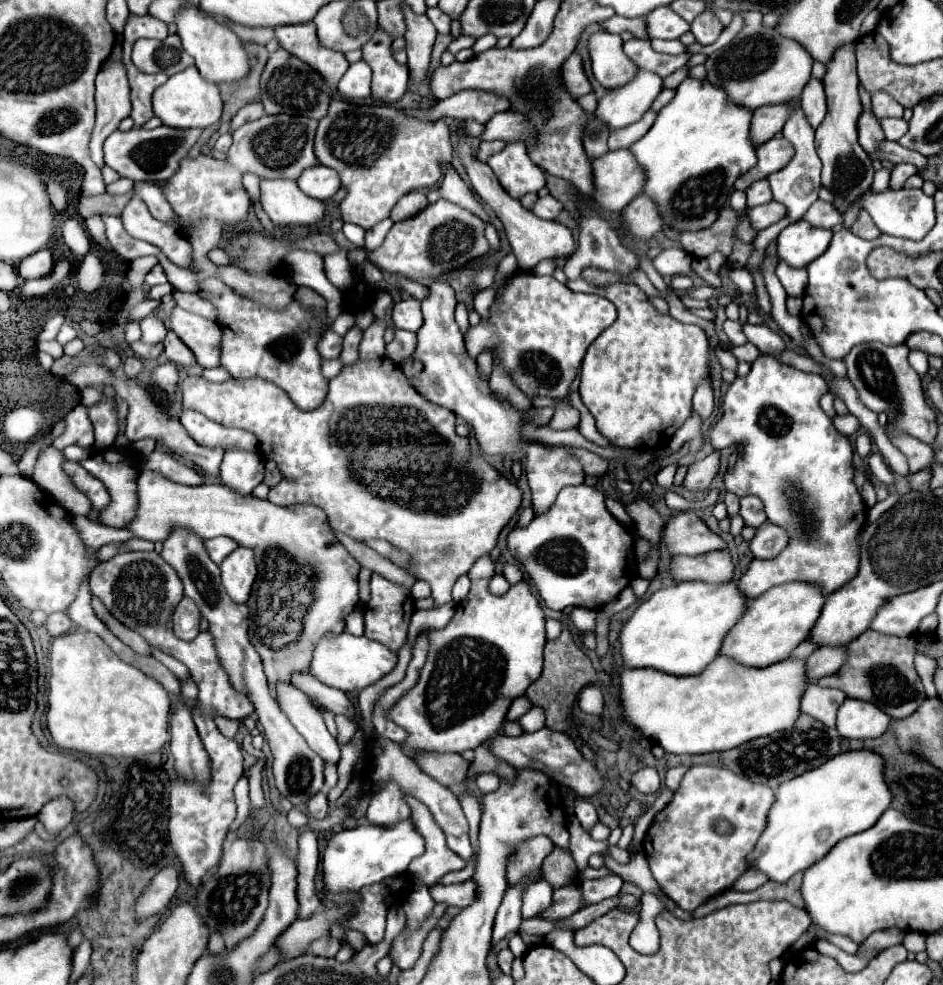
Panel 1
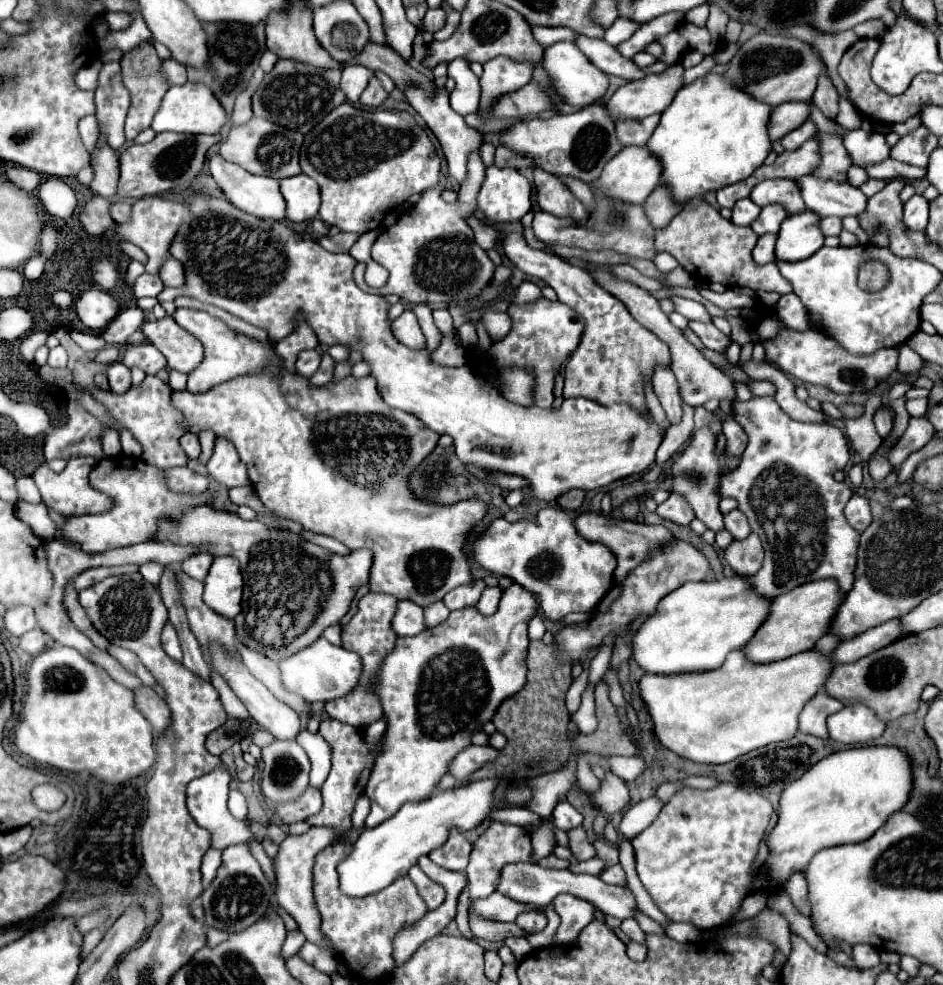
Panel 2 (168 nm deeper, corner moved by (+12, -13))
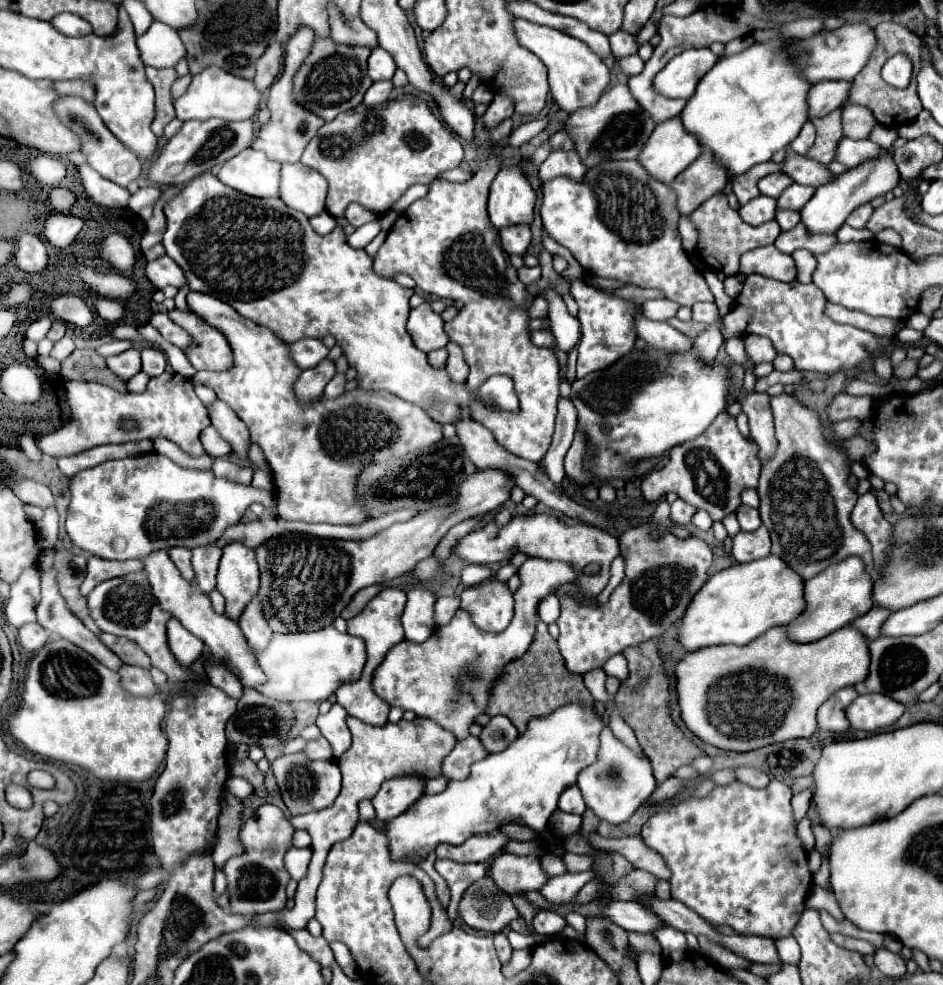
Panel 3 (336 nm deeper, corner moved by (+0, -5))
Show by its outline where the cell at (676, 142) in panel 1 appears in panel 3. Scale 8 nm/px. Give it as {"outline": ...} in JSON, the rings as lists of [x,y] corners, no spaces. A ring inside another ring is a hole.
{"outline":[[[784,39],[768,41],[768,43],[754,43],[746,51],[724,57],[718,61],[700,81],[696,87],[696,93],[688,99],[686,107],[680,113],[682,125],[688,133],[696,137],[702,149],[712,151],[716,163],[730,171],[730,175],[740,175],[748,171],[750,167],[770,161],[772,155],[780,149],[784,149],[802,129],[806,115],[806,93],[810,89],[810,83],[798,77],[798,73],[792,69],[792,65],[786,61],[786,57],[778,57],[778,45],[782,45]]]}

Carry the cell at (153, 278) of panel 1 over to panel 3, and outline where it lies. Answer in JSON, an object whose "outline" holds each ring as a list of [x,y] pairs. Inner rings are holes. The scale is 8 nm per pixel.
{"outline":[[[168,255],[148,263],[146,265],[146,277],[152,281],[152,285],[156,289],[164,289],[168,285],[180,287],[180,285],[186,283],[186,277],[184,277],[182,269]]]}

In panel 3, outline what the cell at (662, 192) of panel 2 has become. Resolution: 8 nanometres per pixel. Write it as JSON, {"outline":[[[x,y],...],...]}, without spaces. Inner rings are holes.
{"outline":[[[704,151],[688,165],[668,187],[676,193],[676,209],[680,215],[690,215],[714,193],[722,191],[728,181],[728,171],[714,163],[712,153]]]}

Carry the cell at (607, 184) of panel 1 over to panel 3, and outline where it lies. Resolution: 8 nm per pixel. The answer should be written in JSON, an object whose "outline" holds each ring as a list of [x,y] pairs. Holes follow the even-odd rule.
{"outline":[[[680,117],[668,119],[662,125],[656,125],[656,129],[652,131],[652,137],[648,137],[644,151],[640,151],[638,161],[644,165],[644,169],[648,169],[648,173],[652,173],[652,177],[656,177],[658,181],[664,181],[666,185],[674,181],[674,177],[678,173],[682,173],[696,157],[700,155],[700,145],[696,143],[694,135],[690,135],[682,123]]]}

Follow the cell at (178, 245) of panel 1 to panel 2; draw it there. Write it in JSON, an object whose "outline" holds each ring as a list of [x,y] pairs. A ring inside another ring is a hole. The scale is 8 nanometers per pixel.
{"outline":[[[116,201],[116,203],[112,203],[112,207],[110,207],[110,217],[112,217],[114,221],[126,221],[126,219],[128,219],[128,209],[132,209],[130,203],[126,203],[126,201]]]}

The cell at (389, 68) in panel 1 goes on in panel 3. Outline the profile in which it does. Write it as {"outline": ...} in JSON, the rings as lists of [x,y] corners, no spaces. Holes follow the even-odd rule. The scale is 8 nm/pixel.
{"outline":[[[376,81],[376,83],[366,91],[364,105],[380,105],[380,103],[388,101],[392,89],[394,89],[392,81]]]}

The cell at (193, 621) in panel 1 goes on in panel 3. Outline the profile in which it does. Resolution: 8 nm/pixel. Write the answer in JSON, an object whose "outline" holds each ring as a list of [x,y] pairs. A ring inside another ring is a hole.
{"outline":[[[176,619],[168,621],[168,645],[182,665],[194,663],[204,651],[204,643],[188,633],[188,629],[184,629]]]}

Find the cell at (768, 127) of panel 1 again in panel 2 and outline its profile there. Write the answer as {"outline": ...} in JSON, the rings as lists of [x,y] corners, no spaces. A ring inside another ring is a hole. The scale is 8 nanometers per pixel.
{"outline":[[[788,101],[774,107],[770,117],[770,137],[782,139],[786,133],[798,129],[810,117],[810,103],[808,101]]]}

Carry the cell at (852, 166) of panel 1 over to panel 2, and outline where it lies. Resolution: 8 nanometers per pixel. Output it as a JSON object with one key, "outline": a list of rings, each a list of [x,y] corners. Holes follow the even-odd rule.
{"outline":[[[820,133],[820,155],[822,155],[822,163],[820,169],[816,169],[814,173],[816,177],[836,179],[836,181],[846,179],[846,171],[852,165],[852,161],[848,161],[848,153],[844,153],[840,135]]]}

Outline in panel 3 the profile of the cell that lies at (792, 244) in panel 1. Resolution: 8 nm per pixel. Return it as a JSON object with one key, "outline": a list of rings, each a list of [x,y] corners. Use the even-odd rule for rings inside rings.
{"outline":[[[888,151],[886,157],[866,161],[864,165],[858,165],[858,167],[854,167],[842,175],[836,175],[834,181],[816,189],[812,199],[800,209],[800,217],[802,217],[800,221],[804,223],[804,227],[810,235],[836,235],[836,231],[842,227],[846,217],[858,205],[864,205],[878,195],[886,195],[888,191],[892,191],[898,185],[898,181],[900,181],[900,173],[894,165],[892,151]]]}

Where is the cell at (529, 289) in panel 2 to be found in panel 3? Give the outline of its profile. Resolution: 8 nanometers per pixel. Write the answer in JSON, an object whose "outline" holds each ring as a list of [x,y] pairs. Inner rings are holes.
{"outline":[[[546,287],[538,295],[542,295],[548,301],[548,319],[552,323],[550,331],[556,337],[556,347],[560,351],[564,351],[564,353],[570,353],[572,347],[580,339],[580,323],[578,323],[578,319],[568,313],[562,297],[554,289]]]}

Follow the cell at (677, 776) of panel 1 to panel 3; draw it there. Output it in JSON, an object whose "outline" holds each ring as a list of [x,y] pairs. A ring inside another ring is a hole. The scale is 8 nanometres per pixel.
{"outline":[[[738,767],[734,769],[734,775],[738,781],[742,783],[748,783],[750,787],[766,787],[770,783],[768,775],[758,771],[758,769],[748,769],[748,767]]]}

